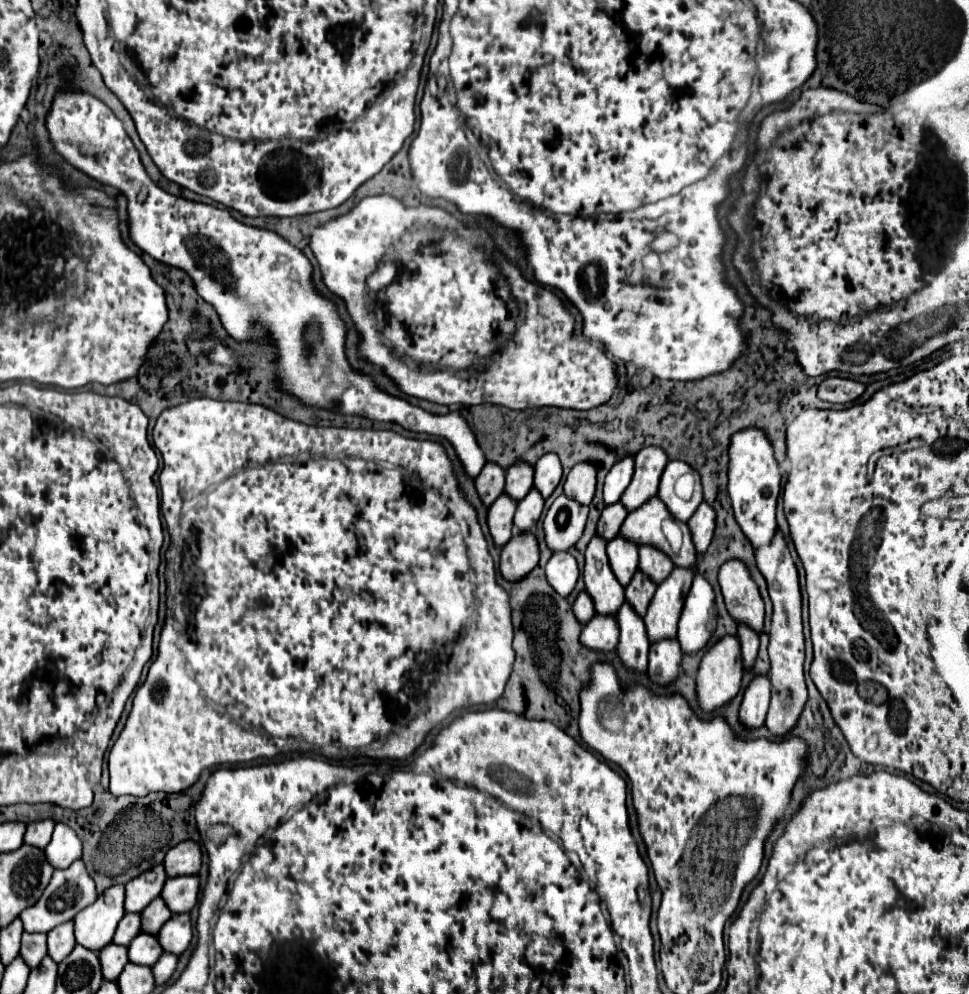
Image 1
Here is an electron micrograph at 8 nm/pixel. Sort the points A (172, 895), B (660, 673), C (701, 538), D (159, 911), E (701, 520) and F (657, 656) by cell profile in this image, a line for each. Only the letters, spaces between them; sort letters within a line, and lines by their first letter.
A
B F
C E
D

